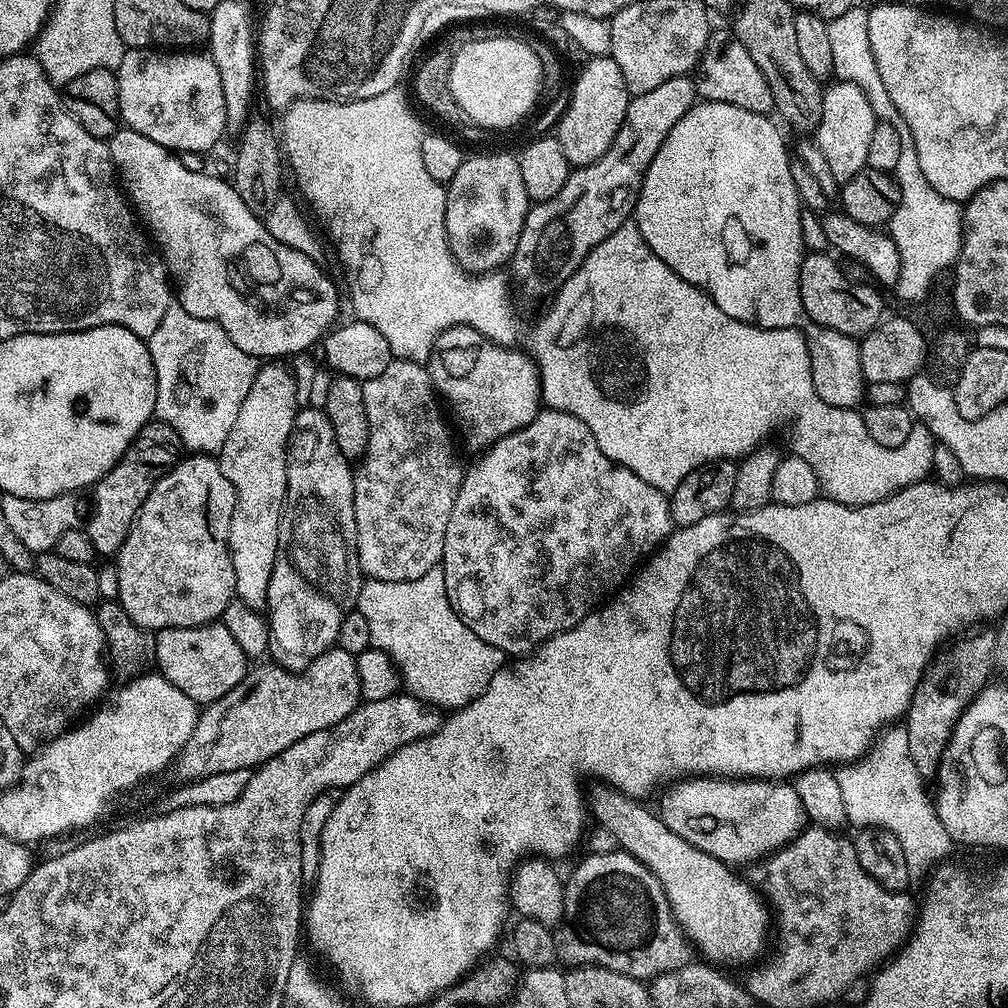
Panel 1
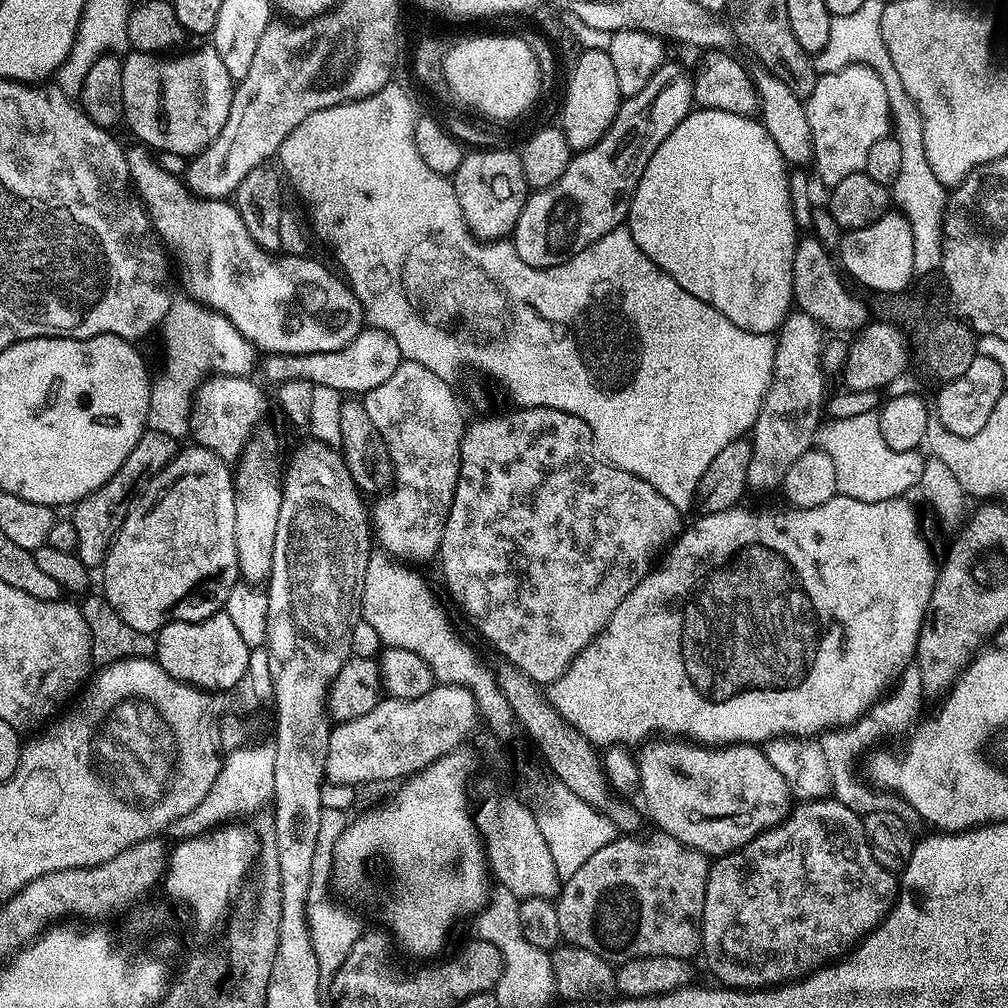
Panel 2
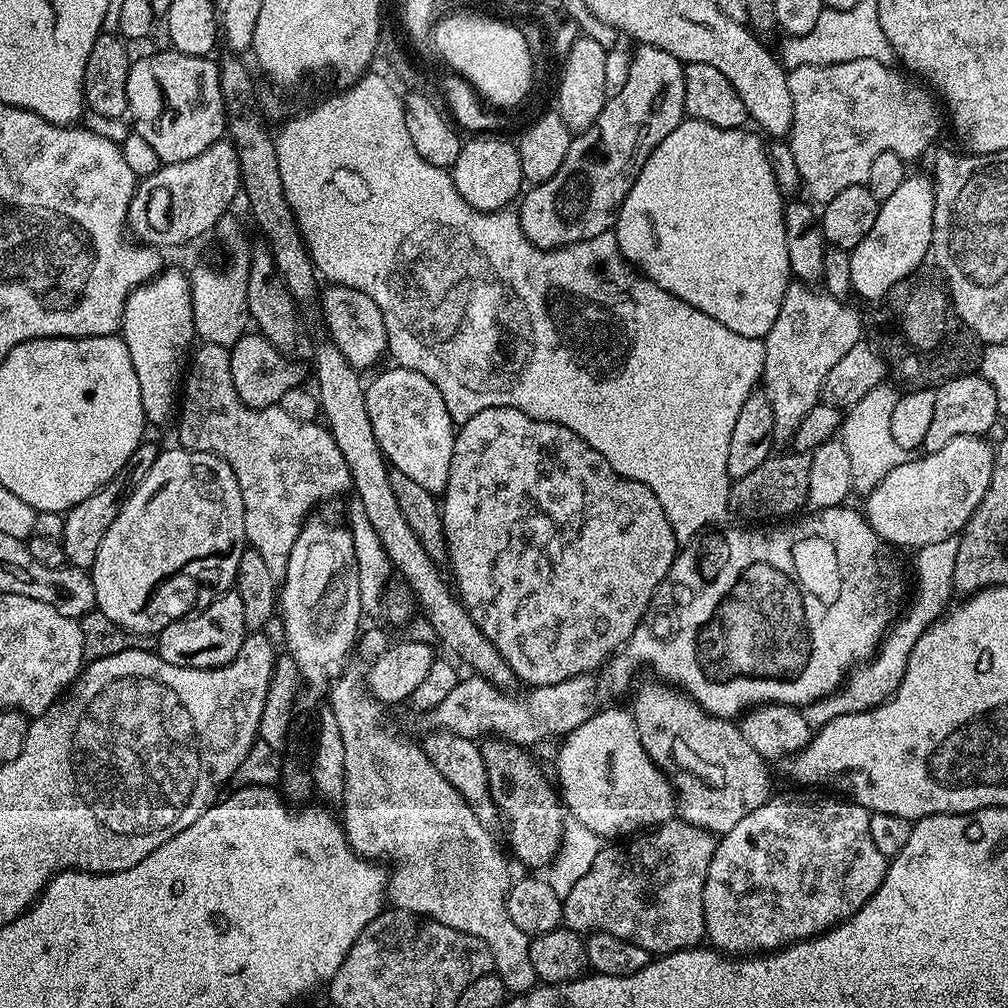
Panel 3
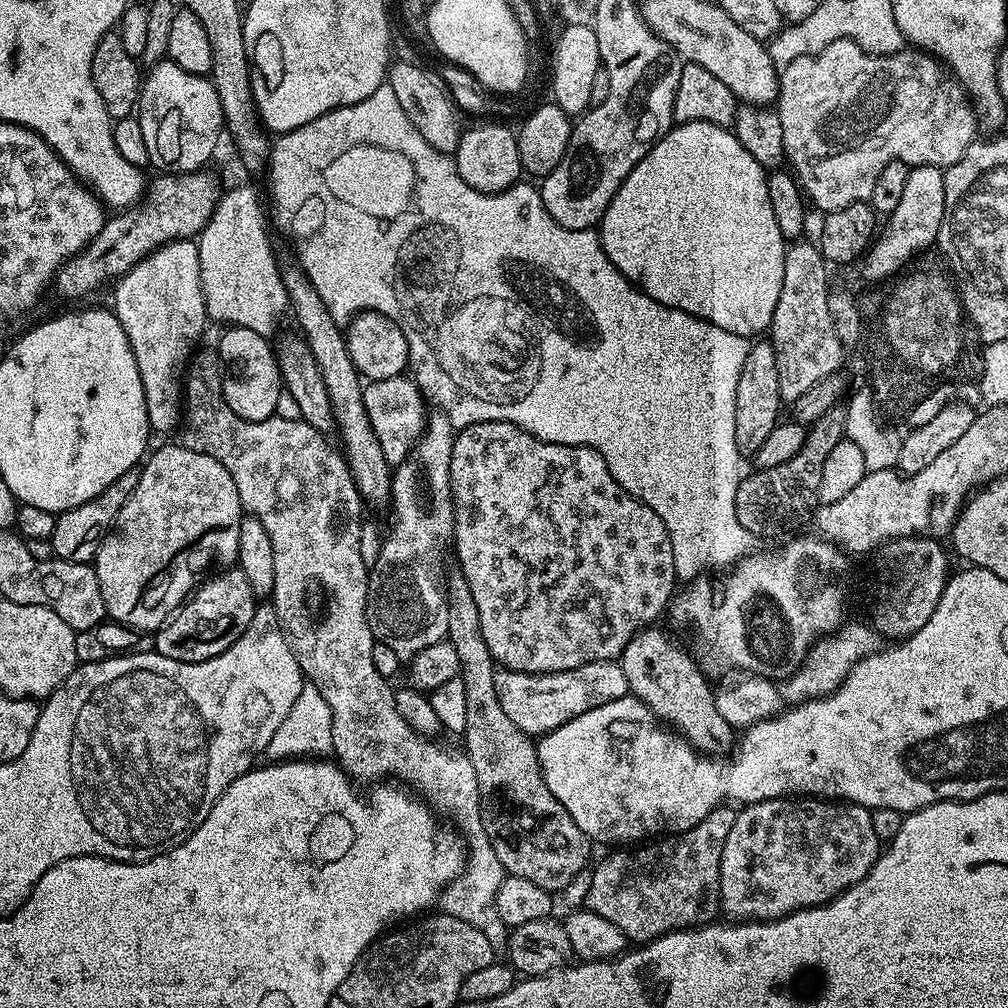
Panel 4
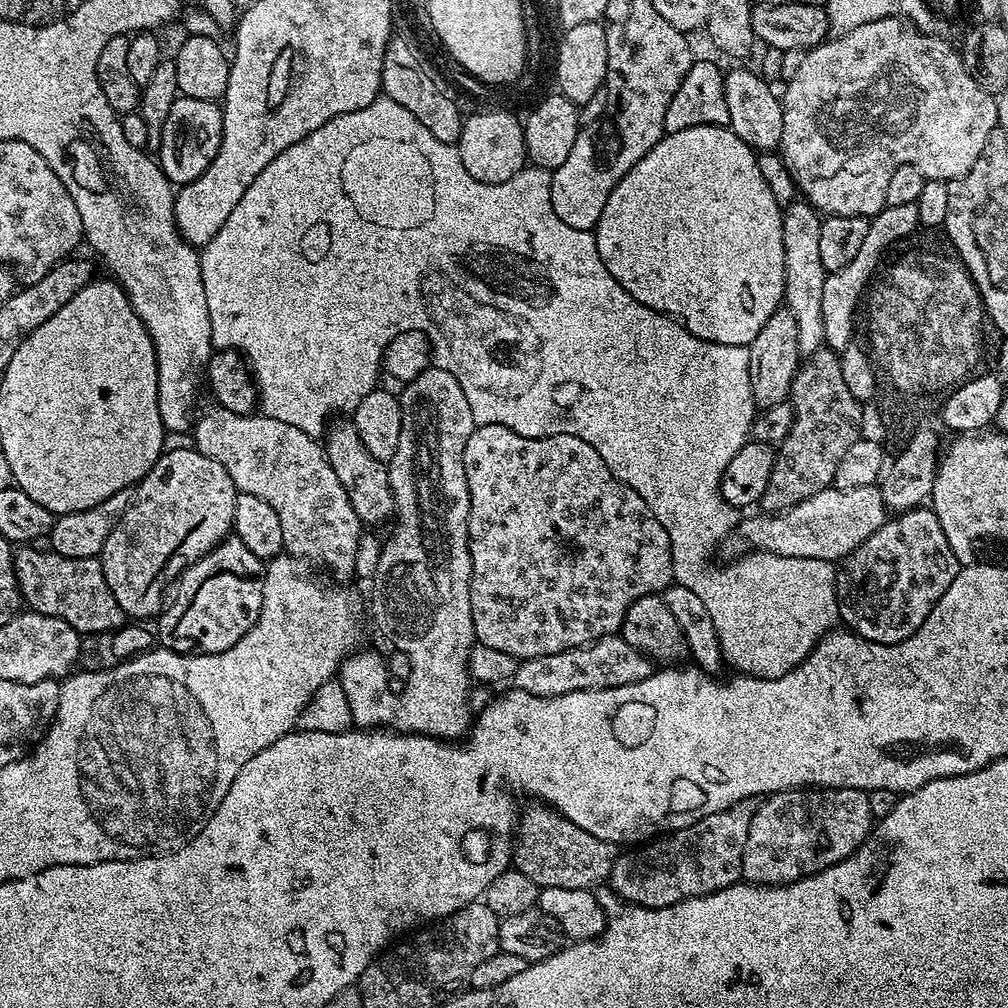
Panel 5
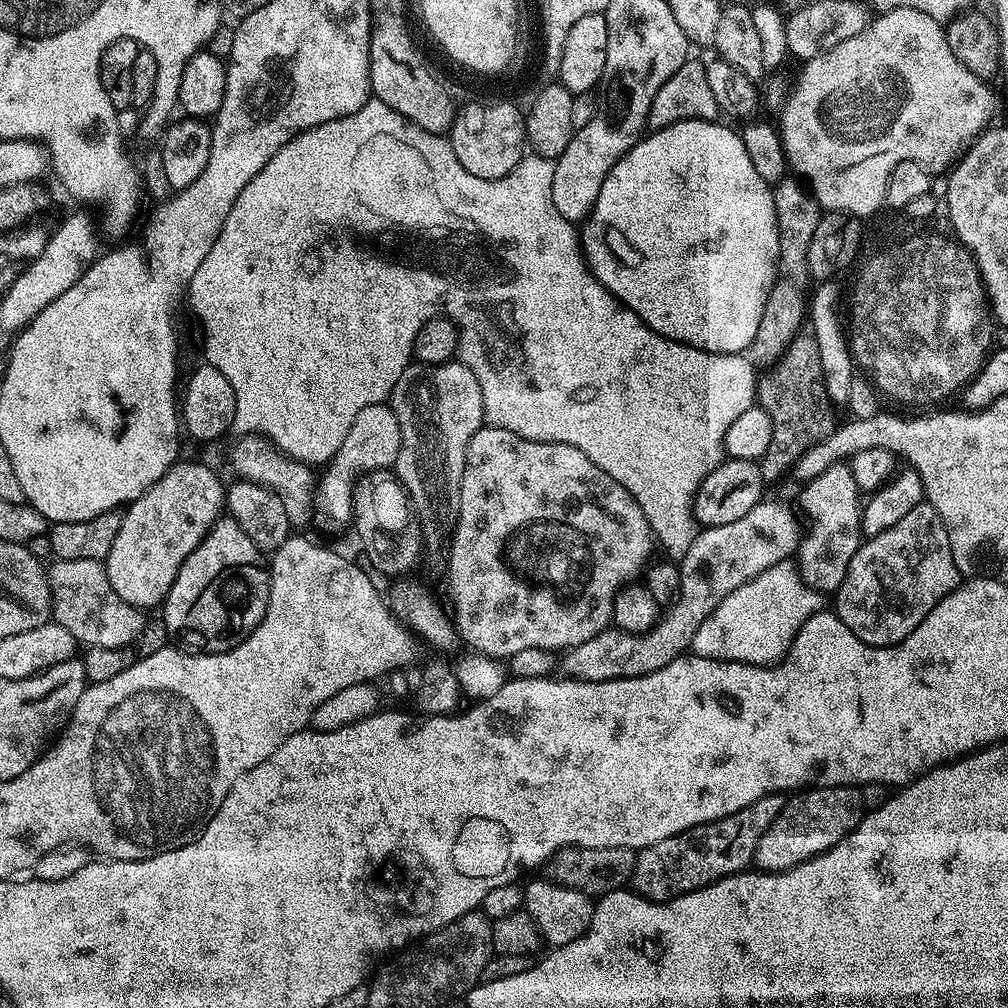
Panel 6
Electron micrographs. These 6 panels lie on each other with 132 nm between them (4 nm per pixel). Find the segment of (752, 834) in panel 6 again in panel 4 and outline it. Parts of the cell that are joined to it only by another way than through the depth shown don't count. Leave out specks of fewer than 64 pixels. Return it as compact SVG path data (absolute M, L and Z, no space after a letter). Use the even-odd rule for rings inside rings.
M732 806L715 808L685 832L609 851L612 853L591 869L587 911L614 922L625 938L636 940L632 942L656 940L667 932L715 921L720 903L722 846L726 846L726 834L730 834L737 813L735 807L728 807Z

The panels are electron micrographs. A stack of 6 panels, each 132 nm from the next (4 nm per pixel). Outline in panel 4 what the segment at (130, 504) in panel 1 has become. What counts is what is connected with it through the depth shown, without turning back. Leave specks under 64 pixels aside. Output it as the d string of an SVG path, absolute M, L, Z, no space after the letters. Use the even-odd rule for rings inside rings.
M139 467L126 470L122 478L114 478L114 482L110 482L110 486L102 490L102 494L90 498L90 502L82 502L82 506L67 508L65 512L59 513L51 539L53 557L66 562L92 564L96 559L96 551L99 550L100 543L112 531L116 520L122 514L122 506L130 502L130 494L134 494L134 486L138 486L139 477Z

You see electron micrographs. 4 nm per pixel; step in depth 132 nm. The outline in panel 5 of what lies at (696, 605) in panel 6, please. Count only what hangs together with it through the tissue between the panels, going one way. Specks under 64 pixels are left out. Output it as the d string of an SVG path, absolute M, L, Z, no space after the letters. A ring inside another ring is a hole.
M871 484L858 486L854 490L831 486L783 512L757 515L750 517L745 524L743 521L738 528L741 538L748 540L749 549L779 556L840 562L858 546L862 546L862 542L866 542L874 530L882 527L890 513L882 502L879 487ZM603 636L592 644L571 648L558 654L546 654L542 658L521 660L516 665L515 687L535 696L561 696L582 690L602 690L614 686L630 686L651 676L654 664L649 657L638 651L623 636Z

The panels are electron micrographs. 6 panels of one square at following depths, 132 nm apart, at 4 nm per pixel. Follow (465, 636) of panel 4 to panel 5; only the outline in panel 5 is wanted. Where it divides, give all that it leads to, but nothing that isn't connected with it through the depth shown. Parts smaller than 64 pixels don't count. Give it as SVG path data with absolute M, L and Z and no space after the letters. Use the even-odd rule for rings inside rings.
M536 802L533 808L519 813L518 823L514 829L514 847L512 850L512 864L515 871L526 874L530 882L538 887L557 888L558 890L595 890L605 883L618 855L617 845L594 838L582 826L574 826L574 822L567 820L561 812L543 803Z

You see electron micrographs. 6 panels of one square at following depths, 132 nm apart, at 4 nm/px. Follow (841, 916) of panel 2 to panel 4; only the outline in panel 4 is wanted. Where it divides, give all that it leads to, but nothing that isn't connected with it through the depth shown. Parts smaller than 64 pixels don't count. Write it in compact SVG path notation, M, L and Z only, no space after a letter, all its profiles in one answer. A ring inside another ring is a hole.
M781 798L778 800L759 800L756 804L741 807L736 813L734 826L726 834L726 846L722 846L722 866L720 867L720 903L719 911L724 912L729 921L747 922L750 920L781 920L800 908L816 908L820 904L829 904L835 896L841 896L850 886L854 886L866 876L874 862L880 857L882 841L874 834L874 822L869 809L861 804L837 802L832 798Z

